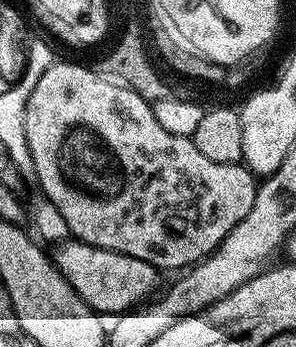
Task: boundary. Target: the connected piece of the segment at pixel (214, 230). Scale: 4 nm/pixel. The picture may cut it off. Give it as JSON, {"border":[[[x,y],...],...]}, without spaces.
{"border":[[[54,62],[42,78],[38,78],[38,86],[30,94],[30,98],[24,107],[24,125],[26,126],[26,146],[30,146],[30,158],[32,159],[31,171],[36,172],[36,180],[40,183],[40,188],[45,192],[47,203],[53,204],[66,218],[66,226],[69,233],[75,239],[86,242],[95,248],[105,248],[114,250],[118,254],[130,254],[130,258],[142,258],[142,262],[150,262],[155,268],[167,270],[167,268],[187,269],[200,263],[204,257],[209,256],[221,242],[250,214],[250,206],[254,206],[256,189],[258,187],[257,177],[249,168],[245,168],[243,163],[223,164],[213,162],[198,150],[196,143],[190,136],[179,136],[170,134],[170,130],[154,118],[154,110],[151,103],[143,100],[134,90],[124,83],[117,82],[115,79],[102,76],[93,71],[91,67],[83,68],[80,64],[60,64]]]}

